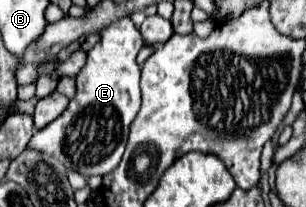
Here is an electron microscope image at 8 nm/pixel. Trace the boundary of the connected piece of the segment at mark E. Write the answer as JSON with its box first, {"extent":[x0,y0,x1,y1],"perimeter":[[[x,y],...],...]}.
{"extent":[28,16,144,176],"perimeter":[[[128,16],[110,24],[108,28],[104,28],[100,34],[100,42],[88,52],[86,66],[82,68],[82,72],[76,78],[78,92],[70,100],[70,106],[58,120],[54,120],[46,128],[34,132],[28,146],[38,148],[40,152],[58,158],[68,170],[76,170],[84,176],[106,176],[108,172],[112,172],[120,164],[120,158],[124,154],[124,146],[128,140],[128,128],[140,108],[140,84],[138,84],[140,82],[140,66],[136,64],[136,54],[142,50],[142,46],[144,46],[142,36]]]}

